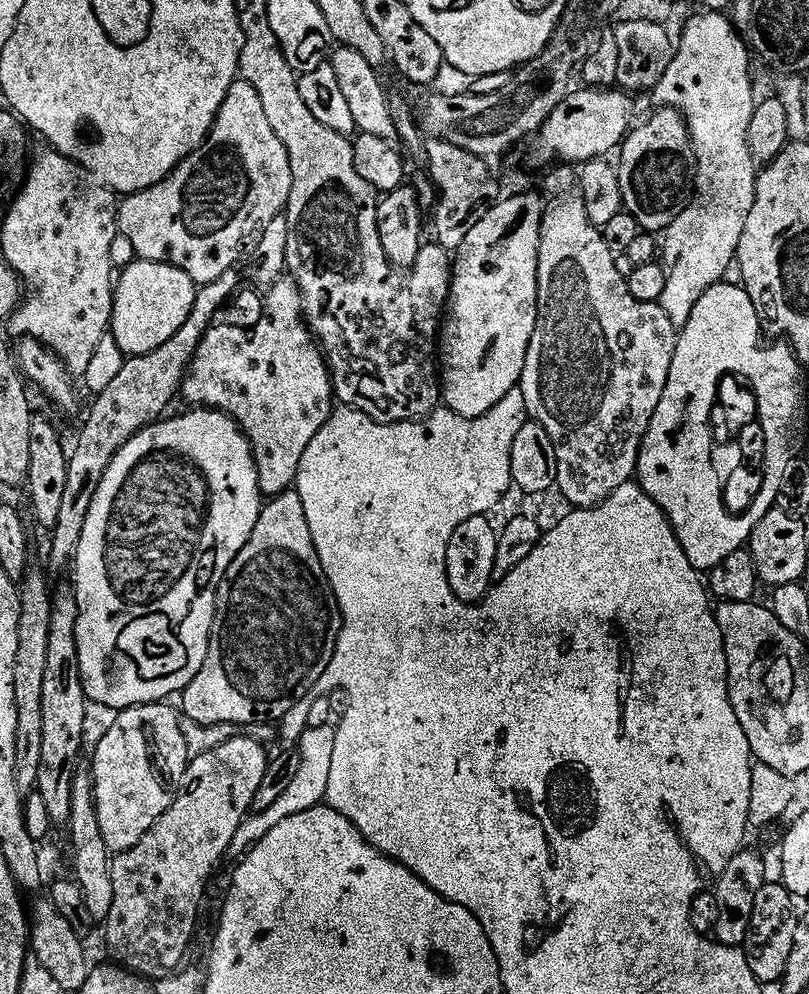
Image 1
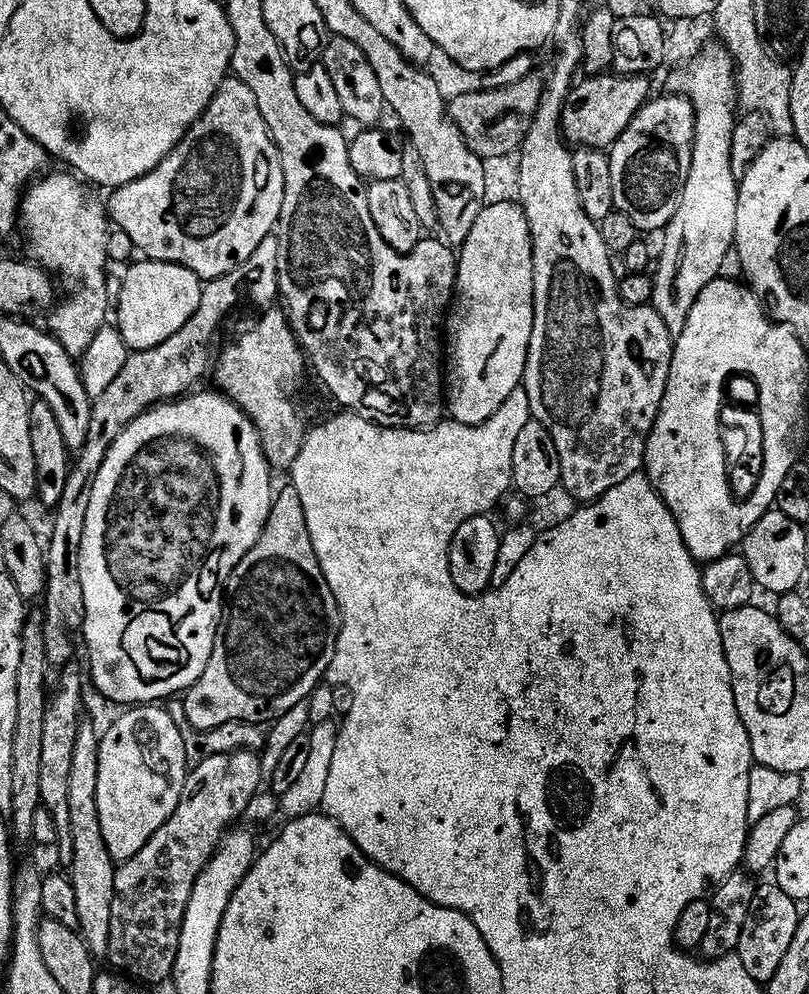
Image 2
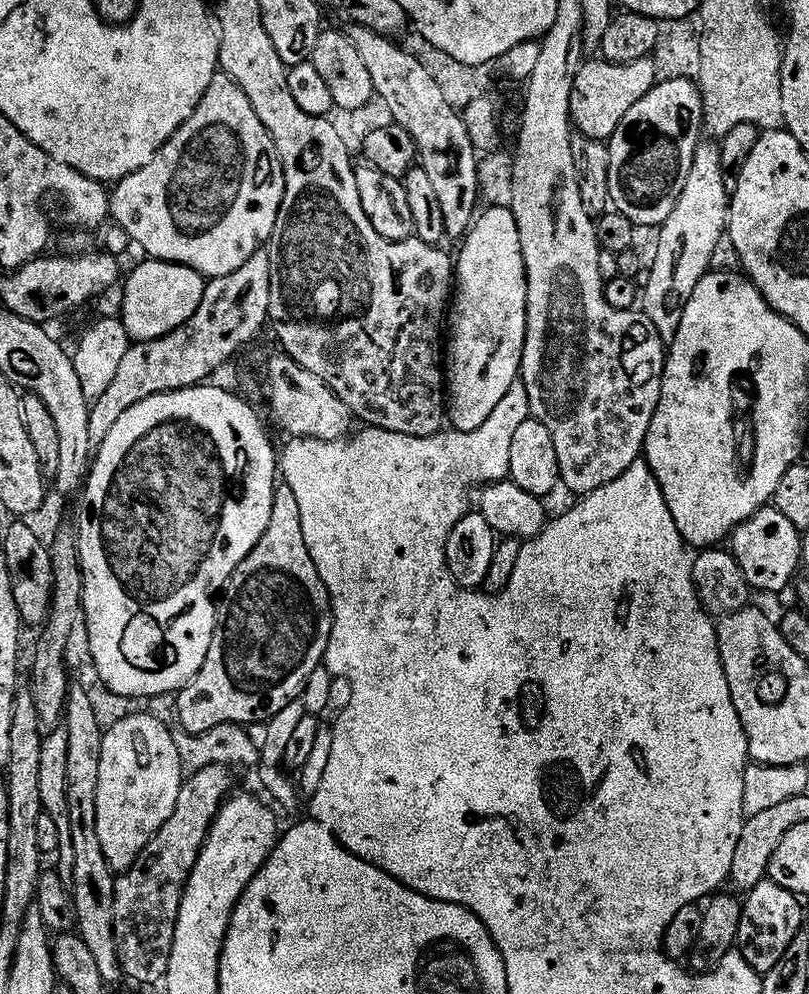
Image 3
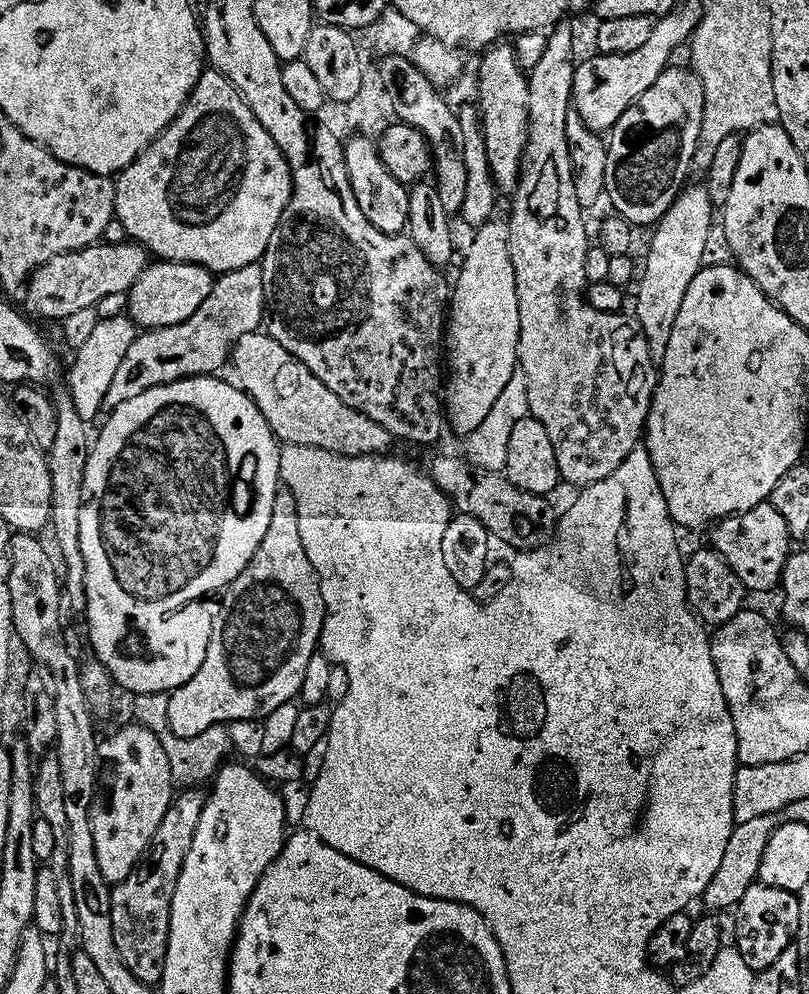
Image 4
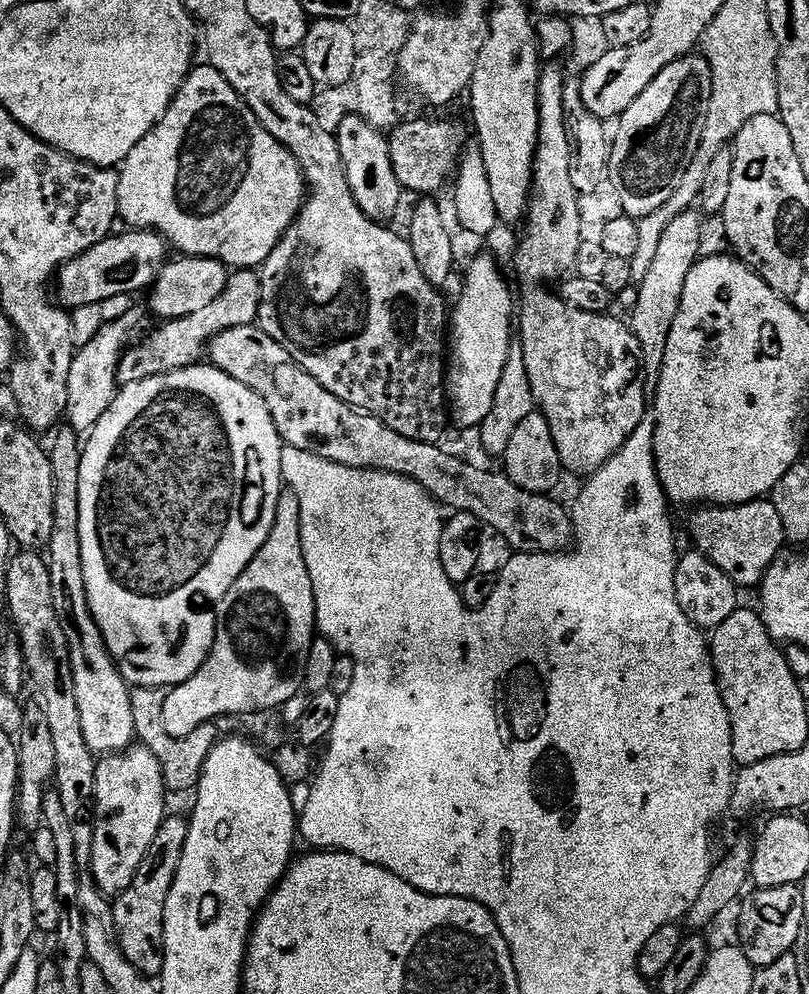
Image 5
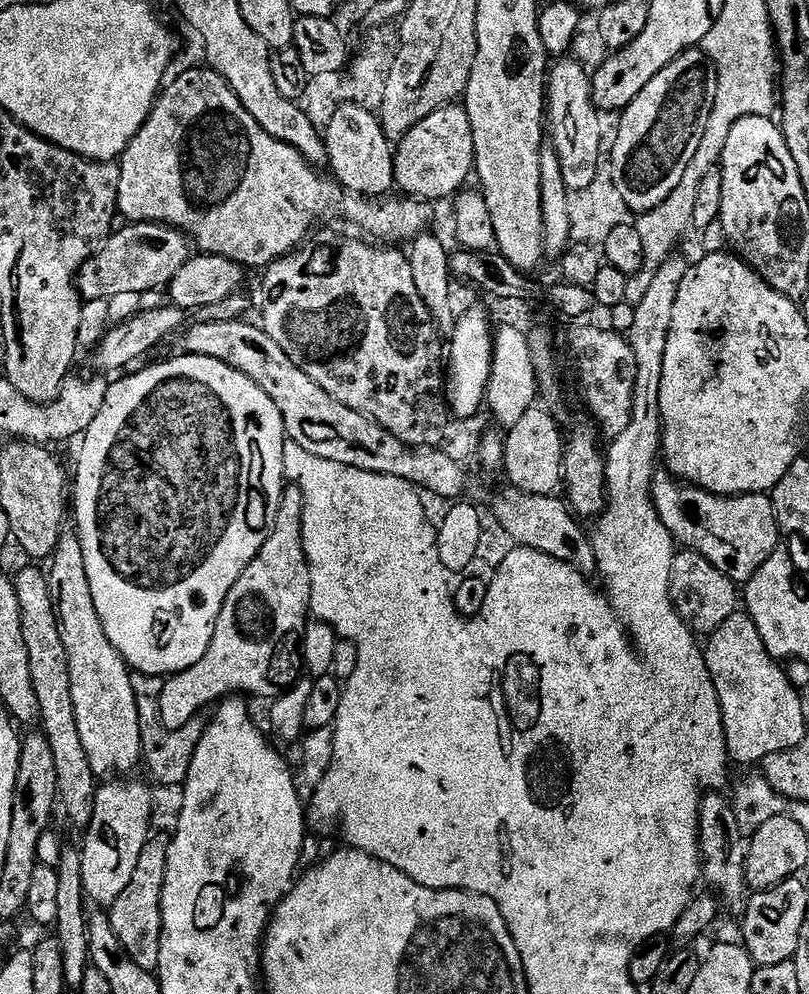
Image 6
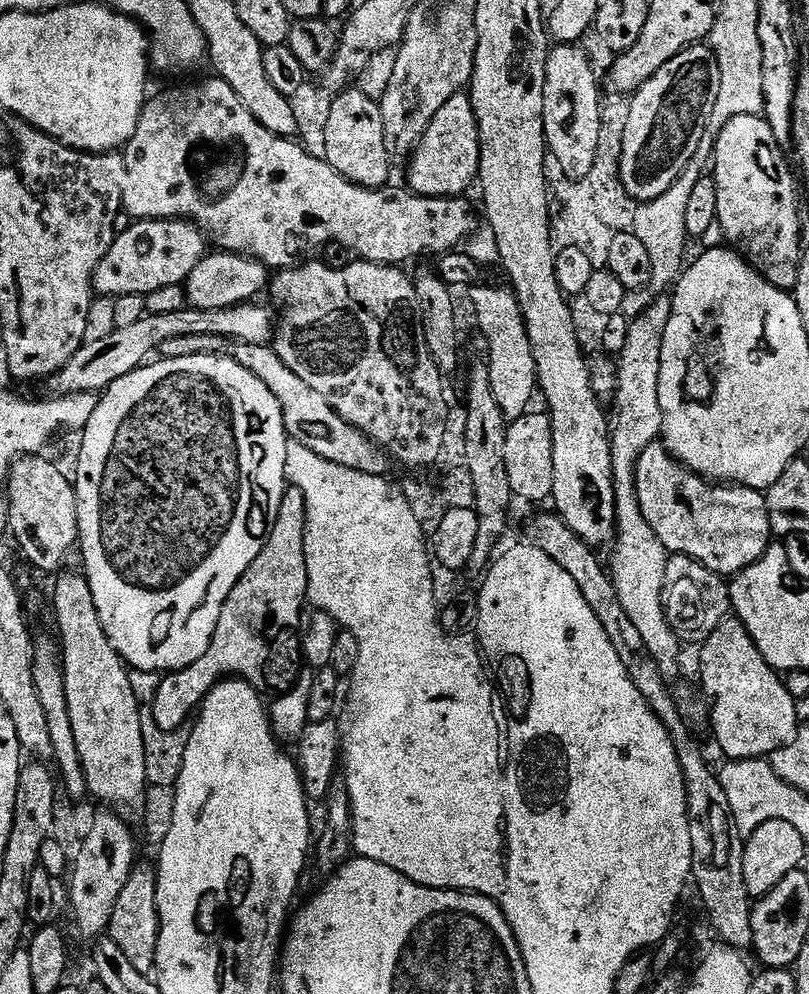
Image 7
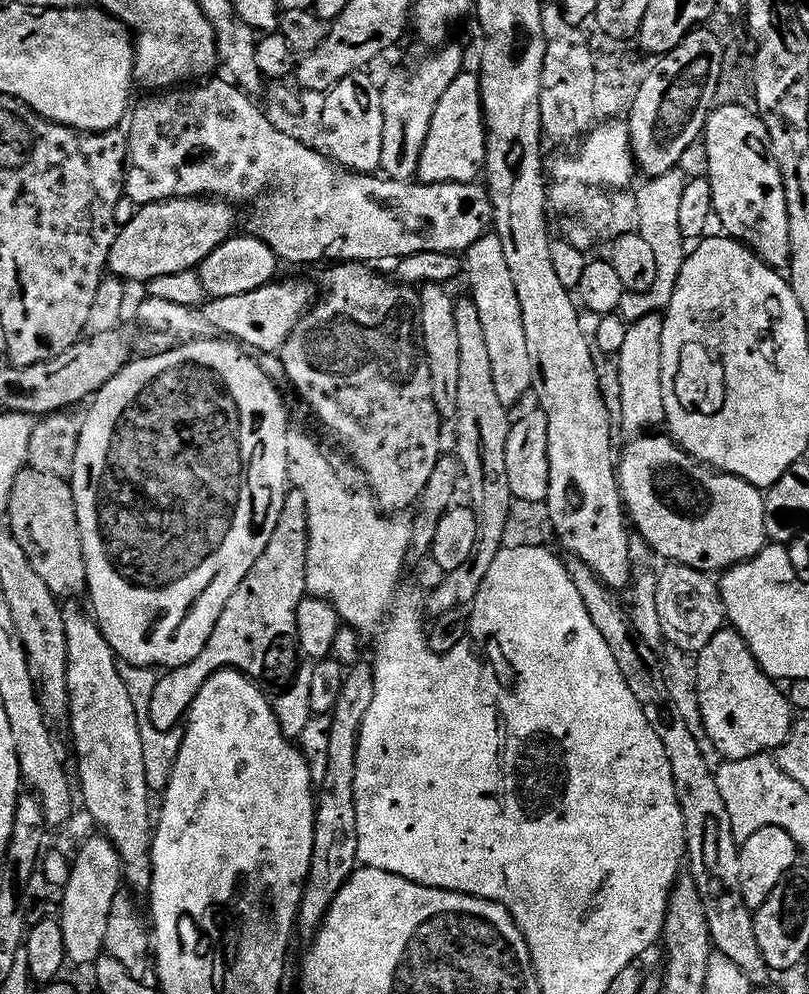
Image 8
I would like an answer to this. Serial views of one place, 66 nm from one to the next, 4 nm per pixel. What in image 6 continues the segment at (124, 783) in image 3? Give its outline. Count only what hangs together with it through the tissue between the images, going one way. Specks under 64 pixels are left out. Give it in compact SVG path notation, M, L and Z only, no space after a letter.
M128 780L125 784L120 782L104 782L97 787L96 801L92 807L92 821L88 823L83 833L84 846L79 849L82 868L82 886L84 898L89 905L97 904L97 909L111 909L114 902L118 902L118 894L130 886L130 878L134 878L134 870L138 866L138 858L142 858L142 850L148 845L150 833L148 827L152 824L152 792L147 783L135 784Z

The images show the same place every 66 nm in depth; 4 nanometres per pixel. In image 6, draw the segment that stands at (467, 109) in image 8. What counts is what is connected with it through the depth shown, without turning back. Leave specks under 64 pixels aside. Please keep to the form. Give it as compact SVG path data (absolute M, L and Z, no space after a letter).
M456 102L422 118L394 148L395 187L401 188L405 197L425 202L455 197L467 185L464 183L468 176L470 180L475 167L474 134L468 111Z

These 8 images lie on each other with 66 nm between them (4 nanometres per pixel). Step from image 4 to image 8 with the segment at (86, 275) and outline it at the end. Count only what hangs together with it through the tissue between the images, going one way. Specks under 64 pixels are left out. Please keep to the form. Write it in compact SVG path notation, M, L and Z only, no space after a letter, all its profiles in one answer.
M215 198L163 200L161 204L143 205L130 224L117 231L107 271L117 280L147 282L166 274L199 269L202 261L237 231L236 212L232 208L235 207L229 201Z

